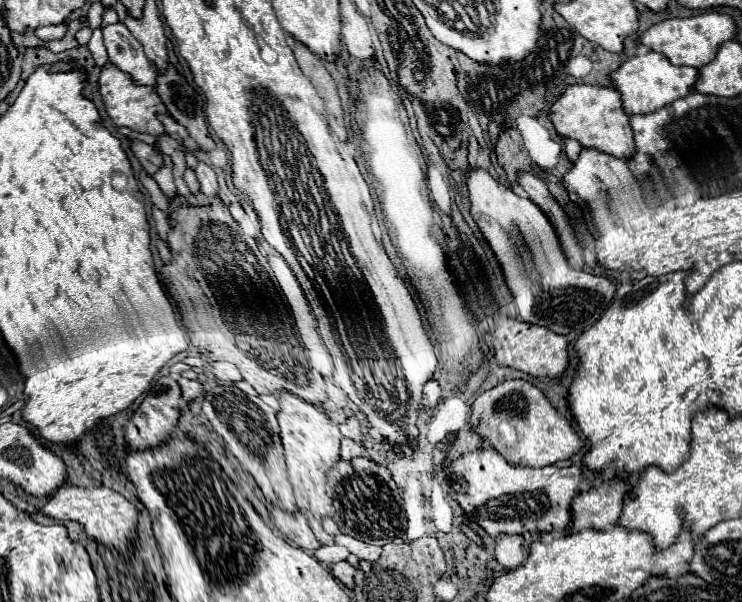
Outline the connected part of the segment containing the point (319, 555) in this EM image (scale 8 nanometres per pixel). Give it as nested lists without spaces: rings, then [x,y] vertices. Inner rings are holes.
[[[331,544],[331,546],[321,546],[321,548],[317,548],[313,556],[315,556],[319,562],[323,562],[323,564],[333,564],[333,562],[345,560],[345,558],[349,556],[349,550],[343,548],[343,546]]]

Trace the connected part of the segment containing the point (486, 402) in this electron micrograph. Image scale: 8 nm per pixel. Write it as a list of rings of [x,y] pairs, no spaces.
[[[507,380],[485,390],[471,412],[471,430],[487,440],[513,466],[551,466],[571,458],[581,448],[581,438],[569,422],[549,404],[539,388],[527,380]]]

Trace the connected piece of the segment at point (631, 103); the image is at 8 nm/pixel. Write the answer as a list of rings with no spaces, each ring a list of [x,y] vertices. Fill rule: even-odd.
[[[639,46],[639,55],[623,62],[617,70],[609,74],[611,86],[621,94],[623,110],[631,114],[649,114],[655,112],[667,104],[671,104],[677,98],[683,98],[691,94],[691,86],[697,78],[697,68],[689,66],[673,66],[663,54],[657,54],[646,46]]]

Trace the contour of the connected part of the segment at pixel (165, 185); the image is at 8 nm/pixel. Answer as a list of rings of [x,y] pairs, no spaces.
[[[153,144],[153,148],[163,156],[163,166],[161,166],[161,170],[157,170],[157,174],[155,174],[153,178],[155,178],[155,182],[159,184],[159,188],[161,188],[167,196],[173,196],[173,194],[177,192],[177,190],[175,190],[175,184],[173,184],[173,174],[171,174],[173,162],[171,162],[169,156],[165,156],[165,154],[159,150],[157,144]]]

